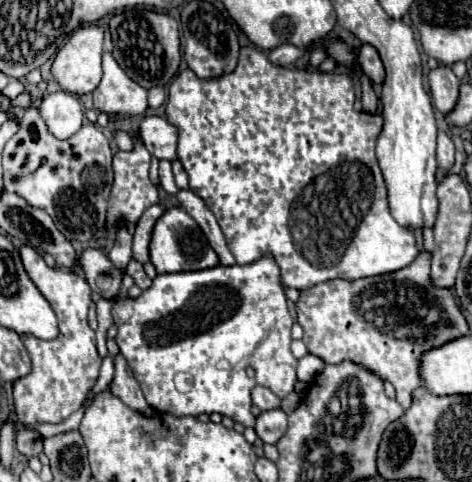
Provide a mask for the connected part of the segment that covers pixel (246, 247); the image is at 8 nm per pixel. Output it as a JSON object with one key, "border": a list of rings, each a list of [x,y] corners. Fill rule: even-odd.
{"border":[[[245,46],[239,50],[237,68],[229,74],[221,74],[217,78],[201,80],[191,72],[189,68],[183,70],[175,82],[169,88],[169,104],[167,104],[167,122],[177,128],[179,142],[177,142],[177,158],[181,160],[187,176],[189,176],[189,188],[203,198],[207,208],[215,214],[227,246],[237,262],[247,262],[247,256],[261,256],[265,252],[271,252],[281,268],[281,284],[283,288],[297,288],[299,292],[305,292],[321,282],[329,282],[335,278],[343,280],[357,280],[365,276],[379,276],[387,272],[401,270],[409,266],[417,254],[419,246],[415,240],[415,234],[411,228],[401,226],[395,222],[395,218],[389,214],[387,204],[387,186],[383,180],[383,174],[377,166],[375,158],[375,142],[383,128],[383,118],[377,114],[367,112],[355,112],[353,108],[353,84],[347,76],[341,74],[325,74],[319,70],[287,70],[281,66],[275,66],[267,60],[267,56],[255,48]]]}

